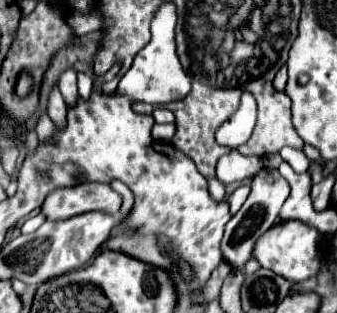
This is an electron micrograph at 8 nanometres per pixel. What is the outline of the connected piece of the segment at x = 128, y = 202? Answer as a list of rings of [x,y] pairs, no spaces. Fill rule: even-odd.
[[[112,180],[110,182],[110,186],[116,192],[118,192],[123,199],[122,208],[119,212],[119,223],[121,223],[127,218],[128,214],[130,213],[134,205],[135,198],[131,190],[119,180]]]

